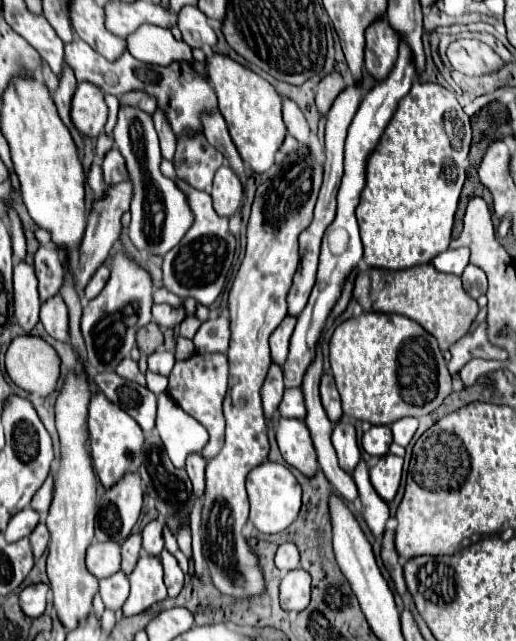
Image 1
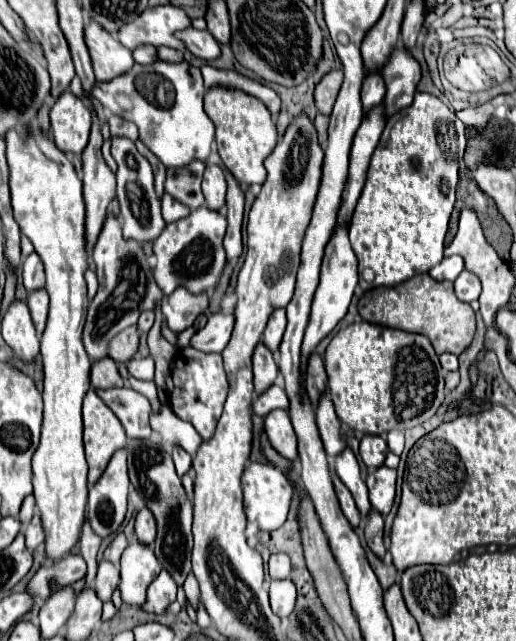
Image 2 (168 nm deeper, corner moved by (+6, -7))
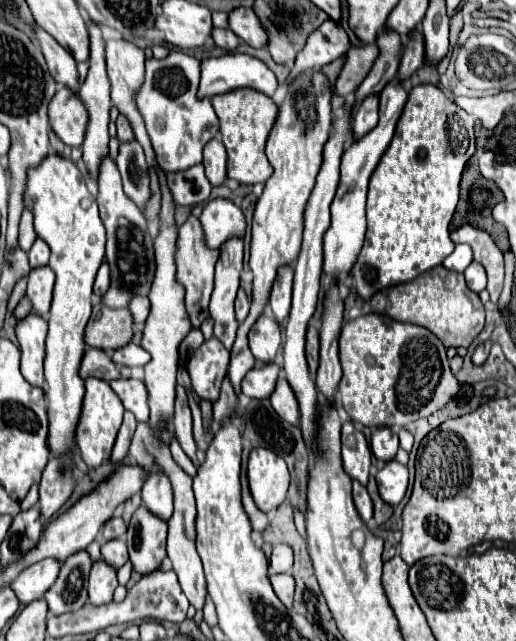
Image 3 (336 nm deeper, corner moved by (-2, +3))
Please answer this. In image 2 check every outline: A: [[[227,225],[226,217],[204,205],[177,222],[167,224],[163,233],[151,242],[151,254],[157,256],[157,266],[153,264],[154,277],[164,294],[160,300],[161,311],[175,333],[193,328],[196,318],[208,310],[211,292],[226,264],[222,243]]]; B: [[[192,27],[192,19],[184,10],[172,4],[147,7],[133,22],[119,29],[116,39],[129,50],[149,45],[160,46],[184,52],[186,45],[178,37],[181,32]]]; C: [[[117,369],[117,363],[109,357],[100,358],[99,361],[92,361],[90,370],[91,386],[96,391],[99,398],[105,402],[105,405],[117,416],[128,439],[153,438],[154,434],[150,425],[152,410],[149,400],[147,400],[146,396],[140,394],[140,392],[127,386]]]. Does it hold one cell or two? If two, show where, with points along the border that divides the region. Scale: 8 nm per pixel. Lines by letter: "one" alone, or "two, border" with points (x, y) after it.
A: two, border (210, 292), (192, 293), (187, 288), (179, 285), (170, 293), (164, 295)
B: one
C: two, border (125, 384), (118, 387), (100, 388), (96, 391)

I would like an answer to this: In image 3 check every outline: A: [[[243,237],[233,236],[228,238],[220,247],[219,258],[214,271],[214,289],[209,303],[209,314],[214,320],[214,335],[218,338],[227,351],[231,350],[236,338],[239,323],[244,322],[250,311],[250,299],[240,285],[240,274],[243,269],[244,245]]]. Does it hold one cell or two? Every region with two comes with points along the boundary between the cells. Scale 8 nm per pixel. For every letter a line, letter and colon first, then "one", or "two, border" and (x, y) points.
A: two, border (240, 287), (233, 301), (233, 313), (238, 323)

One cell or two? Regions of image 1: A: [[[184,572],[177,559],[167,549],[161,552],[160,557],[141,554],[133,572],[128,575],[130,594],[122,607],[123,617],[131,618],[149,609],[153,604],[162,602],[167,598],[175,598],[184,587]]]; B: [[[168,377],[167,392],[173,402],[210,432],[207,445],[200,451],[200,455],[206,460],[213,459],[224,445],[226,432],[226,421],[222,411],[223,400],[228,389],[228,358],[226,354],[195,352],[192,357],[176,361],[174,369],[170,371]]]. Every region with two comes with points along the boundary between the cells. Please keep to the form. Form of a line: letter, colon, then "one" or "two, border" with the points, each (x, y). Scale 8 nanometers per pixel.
A: two, border (160, 557), (163, 581), (168, 597)
B: one

